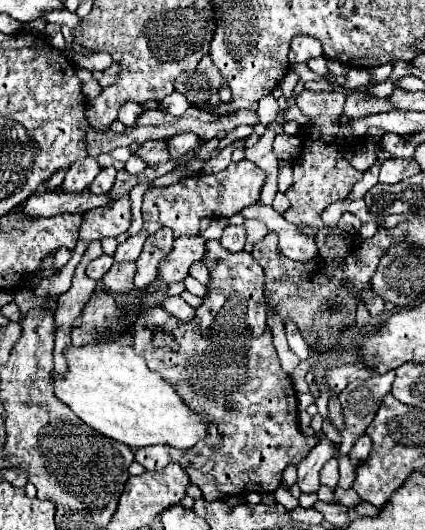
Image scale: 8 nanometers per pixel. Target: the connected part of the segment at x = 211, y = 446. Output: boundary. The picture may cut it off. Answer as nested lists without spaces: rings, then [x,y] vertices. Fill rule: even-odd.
[[[208,241],[206,247],[208,247],[206,267],[210,271],[210,283],[208,283],[208,295],[204,297],[202,307],[196,311],[196,319],[190,321],[190,323],[182,323],[178,317],[170,315],[162,307],[150,307],[150,309],[146,309],[138,317],[138,323],[136,323],[136,329],[134,329],[134,351],[146,359],[146,363],[150,365],[150,369],[158,369],[166,377],[166,381],[174,381],[174,385],[178,385],[178,391],[182,393],[182,397],[186,397],[186,401],[190,401],[190,405],[194,405],[194,409],[202,409],[202,413],[210,413],[210,419],[214,421],[214,427],[210,427],[210,433],[206,435],[206,441],[200,441],[200,445],[196,445],[194,449],[182,451],[182,449],[170,449],[168,445],[152,445],[150,449],[138,449],[136,461],[140,465],[144,465],[148,471],[158,471],[158,469],[166,467],[168,463],[178,463],[190,475],[192,485],[200,487],[202,495],[206,497],[206,501],[220,501],[220,499],[226,499],[226,497],[242,497],[242,495],[250,493],[250,491],[260,493],[260,495],[262,493],[274,493],[280,487],[280,483],[282,483],[284,469],[288,465],[298,465],[310,453],[310,449],[318,443],[318,439],[316,437],[304,437],[304,433],[300,431],[300,425],[298,425],[298,397],[296,397],[296,391],[292,387],[292,379],[280,367],[276,349],[272,345],[272,333],[266,327],[266,299],[264,299],[264,271],[262,271],[262,267],[258,265],[258,261],[250,253],[246,253],[246,251],[230,253],[228,249],[222,247],[220,241]],[[160,323],[164,325],[164,329],[168,333],[174,333],[174,337],[178,337],[178,343],[180,343],[178,353],[172,353],[172,349],[156,349],[152,345],[152,325],[160,325]]]

